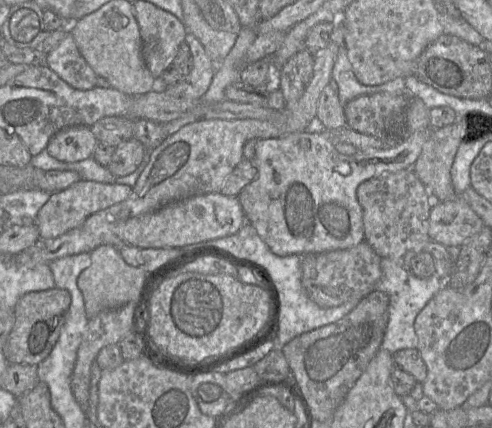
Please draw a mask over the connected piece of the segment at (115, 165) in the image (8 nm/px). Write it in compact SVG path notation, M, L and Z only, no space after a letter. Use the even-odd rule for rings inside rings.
M134 138L125 141L115 147L107 169L115 178L128 176L141 165L146 151L147 148Z

